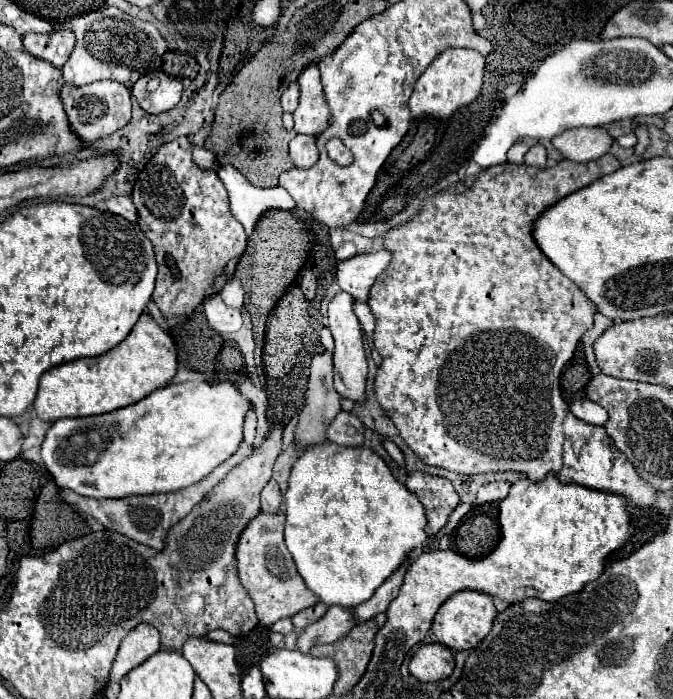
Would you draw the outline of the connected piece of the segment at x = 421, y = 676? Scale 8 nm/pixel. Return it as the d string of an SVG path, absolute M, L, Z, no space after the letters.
M422 644L410 664L408 672L420 682L436 682L444 680L454 670L454 652L442 644Z

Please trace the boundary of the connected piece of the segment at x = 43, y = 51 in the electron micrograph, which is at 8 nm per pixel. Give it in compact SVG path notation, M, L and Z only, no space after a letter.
M52 32L52 34L26 34L22 46L28 54L50 62L56 68L62 68L70 58L74 48L74 34L72 32Z

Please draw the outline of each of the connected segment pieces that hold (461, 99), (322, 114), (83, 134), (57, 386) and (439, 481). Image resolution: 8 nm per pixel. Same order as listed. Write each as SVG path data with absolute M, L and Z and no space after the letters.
M450 48L444 50L428 70L418 78L414 92L410 96L410 112L412 118L436 118L440 122L448 122L448 118L460 108L476 100L482 90L484 78L484 58L476 50L468 48Z
M310 64L302 70L300 78L300 106L296 108L294 116L294 130L298 134L318 136L330 122L330 108L324 102L322 84L320 84L320 70L316 64Z
M110 80L92 82L86 86L78 86L78 88L72 84L64 84L60 88L60 98L62 98L62 104L64 104L72 132L86 144L96 142L98 138L120 130L130 122L132 96L124 84L110 82Z
M142 314L130 334L104 356L82 358L60 364L42 374L34 410L40 420L82 418L112 412L136 404L156 388L166 386L178 370L178 348L174 338L164 332L150 314Z
M412 472L406 478L406 488L418 496L420 504L426 510L428 524L424 530L428 536L438 534L446 526L448 516L460 504L460 496L454 492L452 484L438 476Z

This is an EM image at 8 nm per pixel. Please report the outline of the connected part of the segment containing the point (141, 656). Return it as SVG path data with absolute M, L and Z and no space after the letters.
M140 624L124 636L110 670L110 682L122 680L132 668L160 650L160 634L152 624Z

